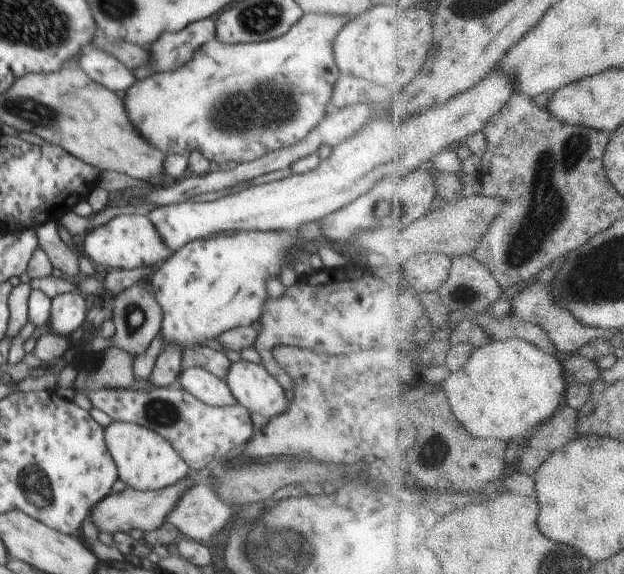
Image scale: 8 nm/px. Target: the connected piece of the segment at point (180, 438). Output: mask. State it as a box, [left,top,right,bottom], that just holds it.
[80,385,254,471]

